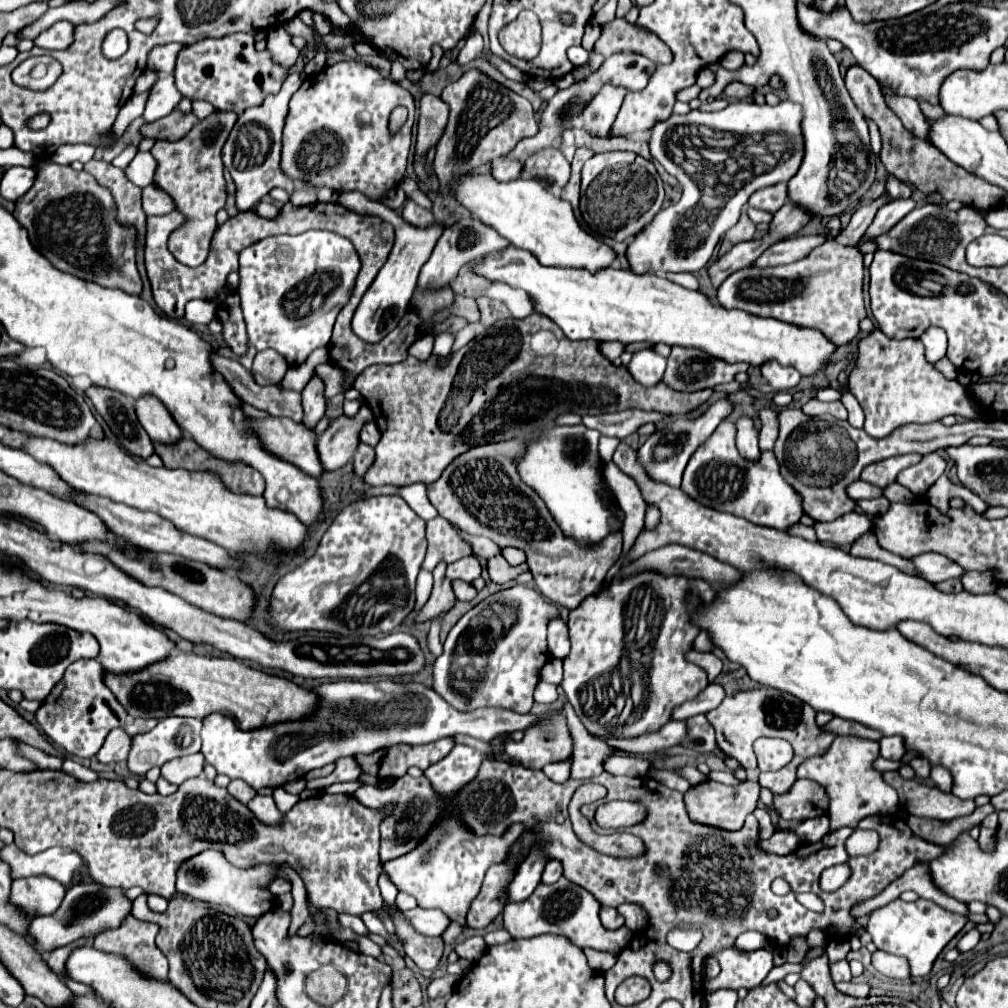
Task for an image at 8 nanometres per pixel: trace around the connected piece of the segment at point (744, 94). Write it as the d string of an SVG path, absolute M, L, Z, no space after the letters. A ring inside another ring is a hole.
M737 81L727 85L727 89L725 89L725 95L733 97L733 99L747 99L751 93L753 93L753 87L747 87L747 85L737 83Z

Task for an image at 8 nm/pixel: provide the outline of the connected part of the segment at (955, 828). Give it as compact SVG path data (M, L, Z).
M983 805L983 807L977 807L971 815L967 817L959 817L959 819L953 819L953 821L935 821L935 819L923 819L923 817L909 817L907 819L907 825L911 827L911 831L923 839L923 841L929 841L929 843L935 843L935 845L949 845L963 829L971 829L973 825L979 825L989 813L993 813L995 809L991 805Z

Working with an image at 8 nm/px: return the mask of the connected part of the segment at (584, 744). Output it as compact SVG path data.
M565 705L565 715L567 715L567 723L569 729L573 731L573 765L571 765L571 777L573 779L589 779L595 775L603 773L603 759L613 751L613 747L605 745L603 741L595 739L591 733L587 733L587 729L583 727L583 723L579 721L579 717L575 717L575 711L571 709L571 705Z

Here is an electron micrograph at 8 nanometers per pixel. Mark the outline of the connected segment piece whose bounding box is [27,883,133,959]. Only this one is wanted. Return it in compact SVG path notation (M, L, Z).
M101 883L71 885L65 893L63 905L59 905L59 909L51 915L35 919L31 923L31 929L27 929L27 933L31 933L31 937L35 937L35 941L39 941L39 945L33 945L33 949L35 949L35 953L39 953L45 959L51 951L65 947L77 939L83 939L83 937L93 939L107 929L115 929L131 913L131 903L133 901L129 901L123 887L105 887Z

